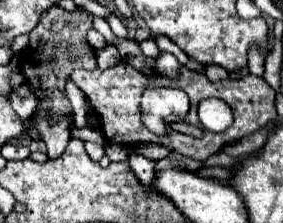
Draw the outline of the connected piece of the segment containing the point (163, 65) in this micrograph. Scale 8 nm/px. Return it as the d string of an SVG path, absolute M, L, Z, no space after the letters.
M163 51L163 53L155 59L155 63L157 63L157 71L159 71L161 75L167 75L167 77L175 77L175 75L177 75L179 61L177 61L175 55Z

